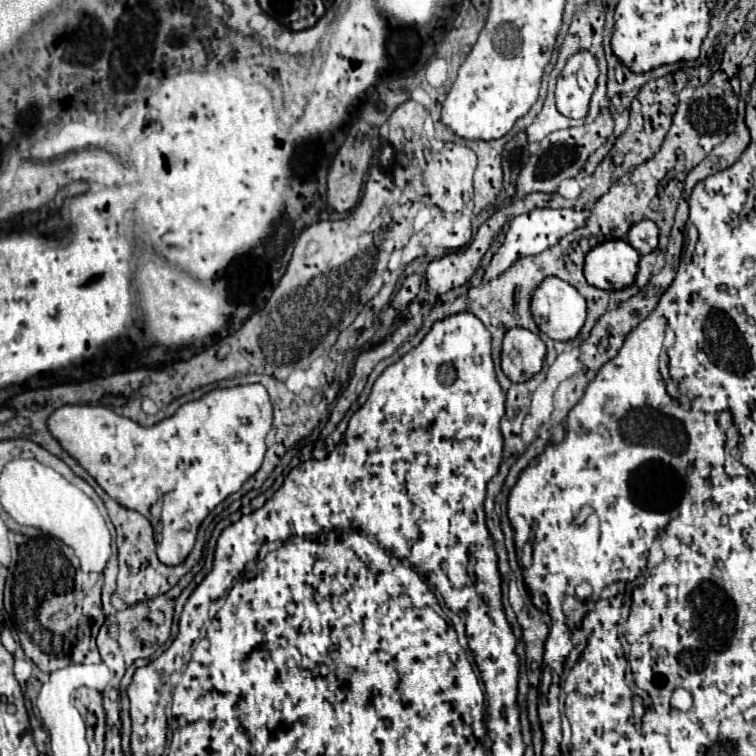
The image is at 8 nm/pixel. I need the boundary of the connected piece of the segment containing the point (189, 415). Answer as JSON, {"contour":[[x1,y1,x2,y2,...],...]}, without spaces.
{"contour":[[244,384,234,388,216,388,198,400,186,402,178,412,162,422,144,428,104,406,62,406,48,418,48,430,74,456,80,466,122,506,150,516,150,508,160,500,160,540,158,558,166,566,178,566,190,554,202,520,230,494,256,474,266,454,266,434,272,428,272,404,262,384]]}

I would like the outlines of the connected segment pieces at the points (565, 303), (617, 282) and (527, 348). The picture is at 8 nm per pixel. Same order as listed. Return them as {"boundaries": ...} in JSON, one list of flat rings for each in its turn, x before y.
{"boundaries":[[[548,276,532,292,530,312,532,312,532,318,534,318,536,326,540,328,540,332,548,334,552,340,572,340,584,326,586,302,574,286,570,286,568,282,556,278,556,276]],[[606,240,586,254,584,276,602,290,620,290,634,282,640,254,626,240]],[[512,328,502,342,502,372,512,382,526,382,544,364,546,344,526,328]]]}

